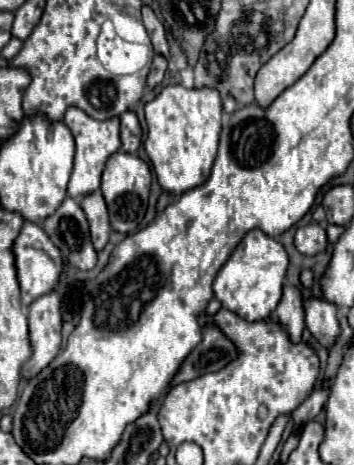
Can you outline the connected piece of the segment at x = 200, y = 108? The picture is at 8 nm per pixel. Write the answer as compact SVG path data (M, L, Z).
M172 84L162 88L162 92L146 104L148 134L144 150L152 162L162 192L168 192L172 198L178 198L186 190L202 186L208 180L218 152L220 122L222 100L218 92L210 88L188 90L180 84Z

